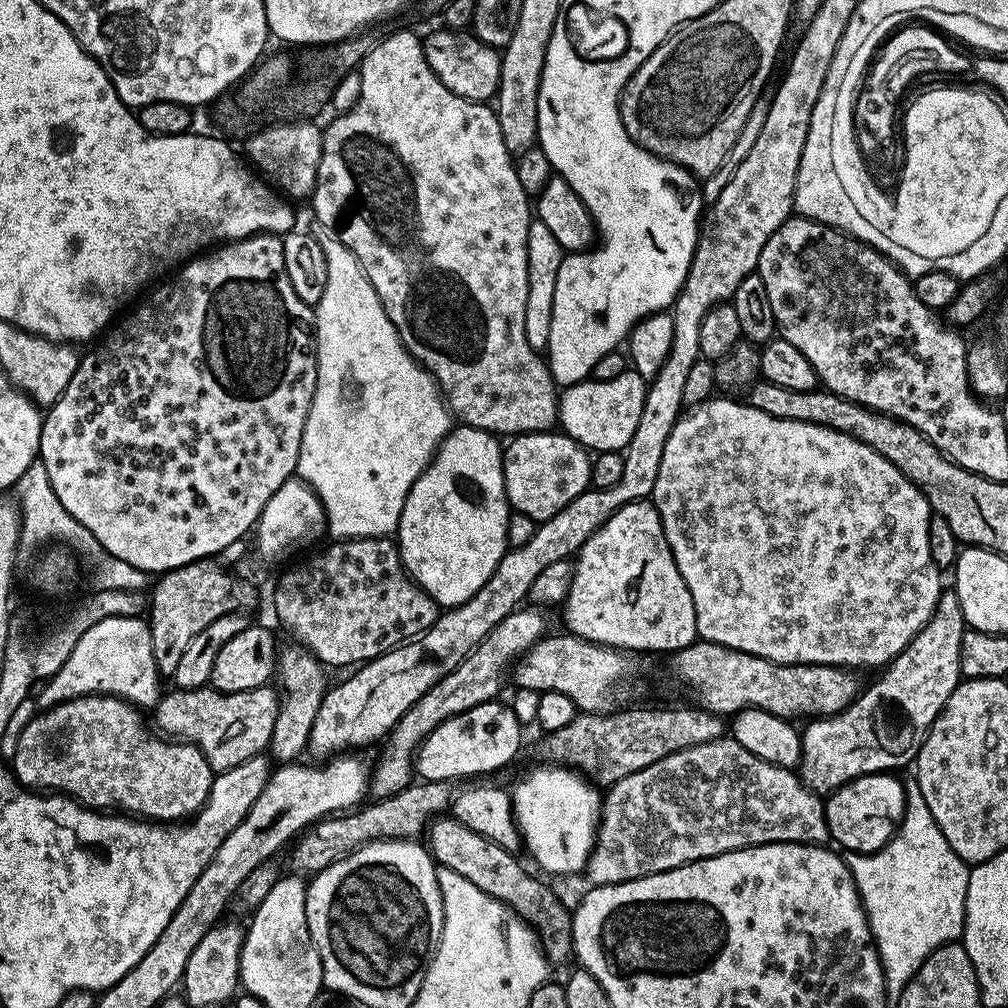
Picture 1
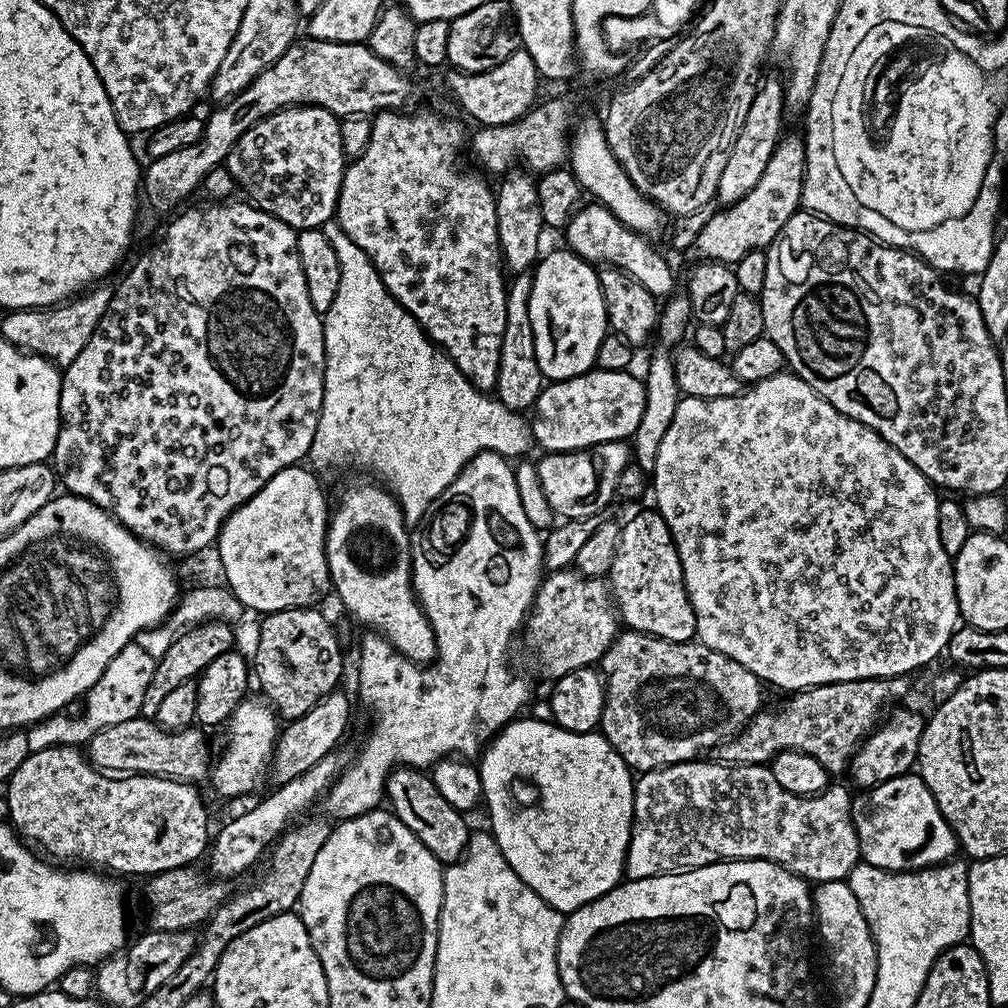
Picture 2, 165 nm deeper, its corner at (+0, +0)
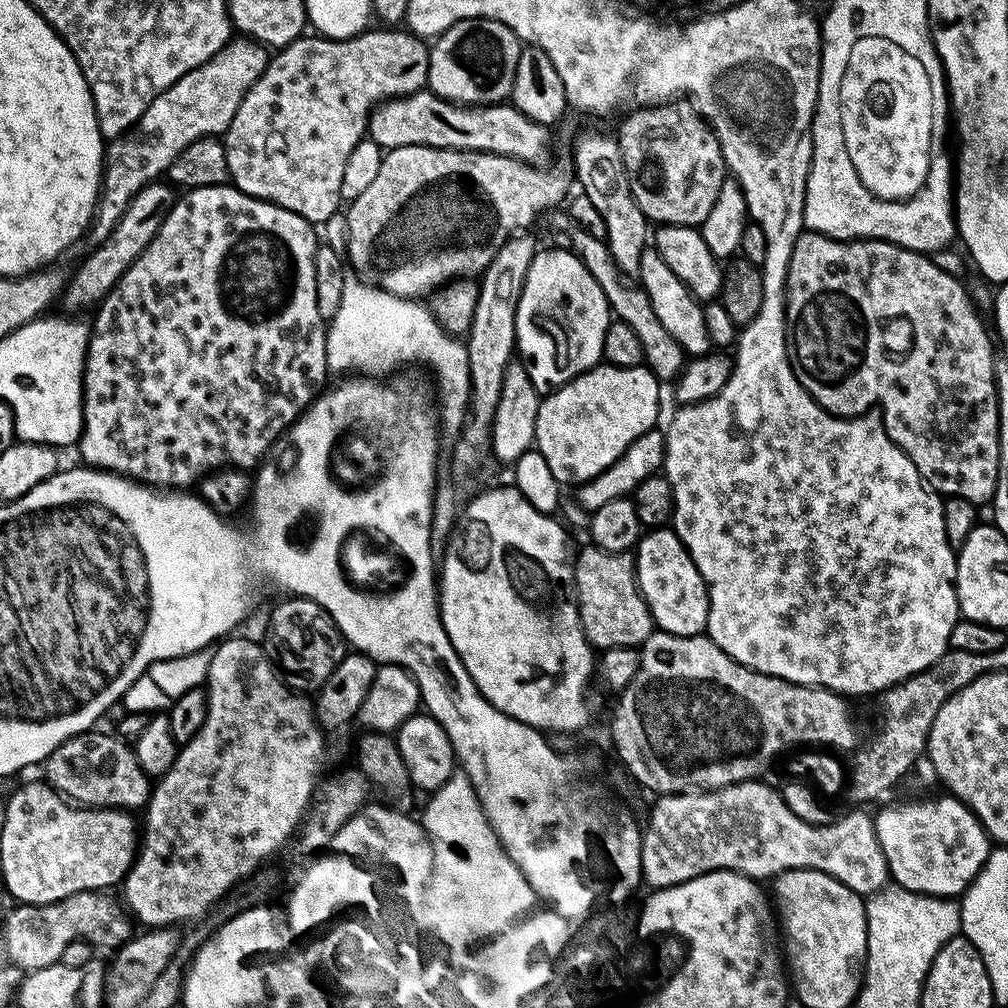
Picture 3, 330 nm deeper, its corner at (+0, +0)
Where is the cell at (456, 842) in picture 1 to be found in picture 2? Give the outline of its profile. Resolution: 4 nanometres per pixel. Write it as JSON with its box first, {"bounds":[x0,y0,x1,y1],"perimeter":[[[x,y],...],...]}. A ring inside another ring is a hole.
{"bounds":[386,766,470,865],"perimeter":[[[407,766],[392,769],[386,785],[386,800],[392,803],[389,805],[396,817],[418,837],[426,850],[430,850],[430,854],[440,859],[441,865],[455,864],[463,857],[470,835],[468,824],[464,821],[467,819],[457,808],[450,806],[442,794],[438,794],[438,786],[434,786],[427,771]]]}

